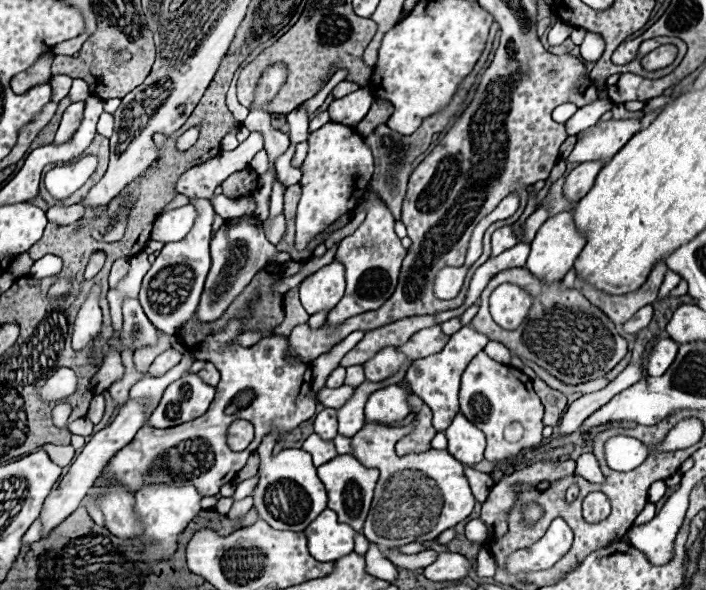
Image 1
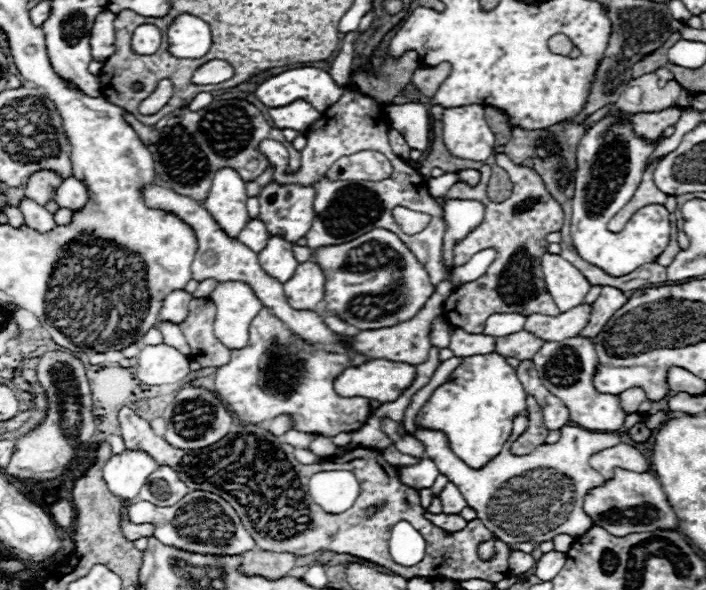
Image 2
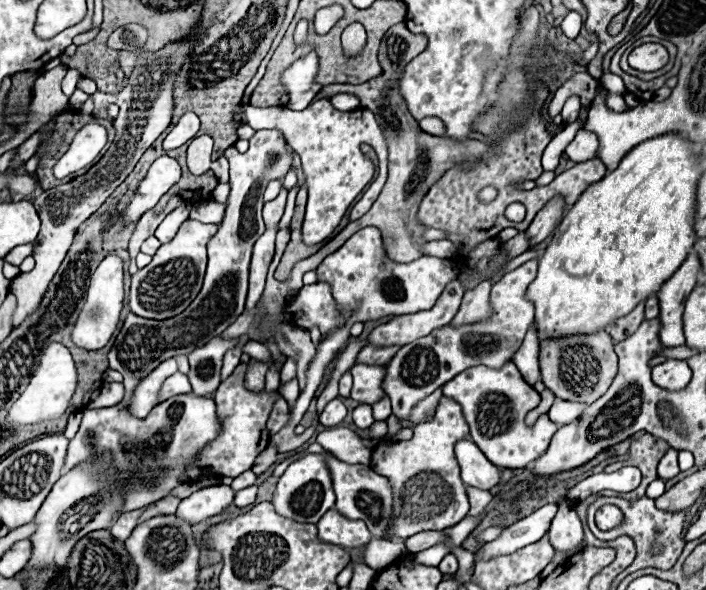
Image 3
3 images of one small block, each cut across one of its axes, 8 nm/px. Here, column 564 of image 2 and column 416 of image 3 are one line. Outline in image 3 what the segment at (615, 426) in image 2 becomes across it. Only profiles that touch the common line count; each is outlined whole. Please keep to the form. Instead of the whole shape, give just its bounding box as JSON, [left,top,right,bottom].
[384,258,538,422]

